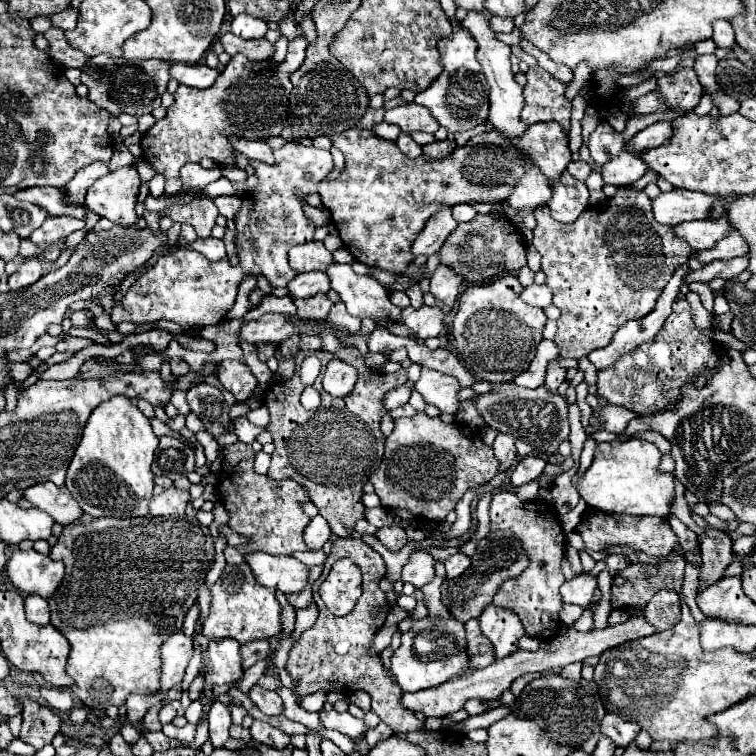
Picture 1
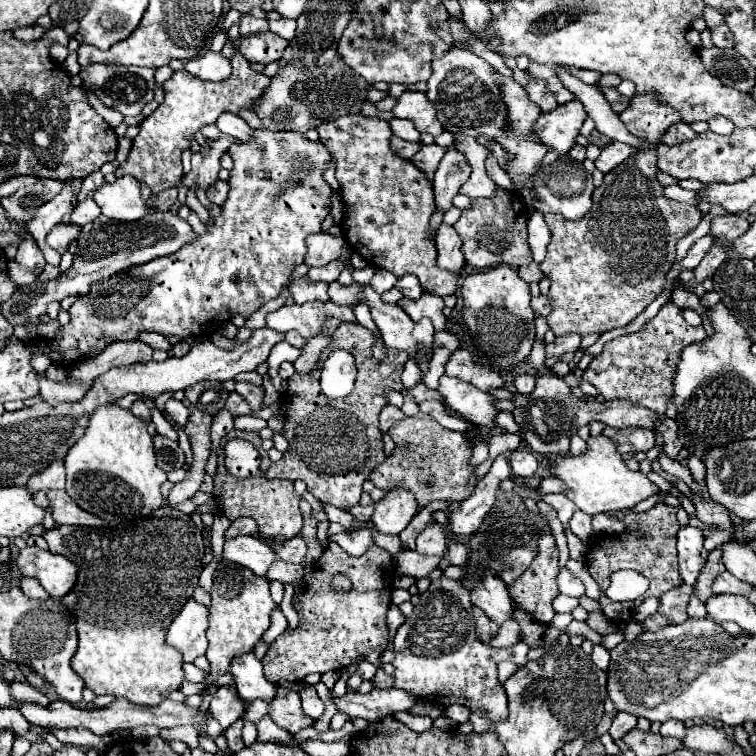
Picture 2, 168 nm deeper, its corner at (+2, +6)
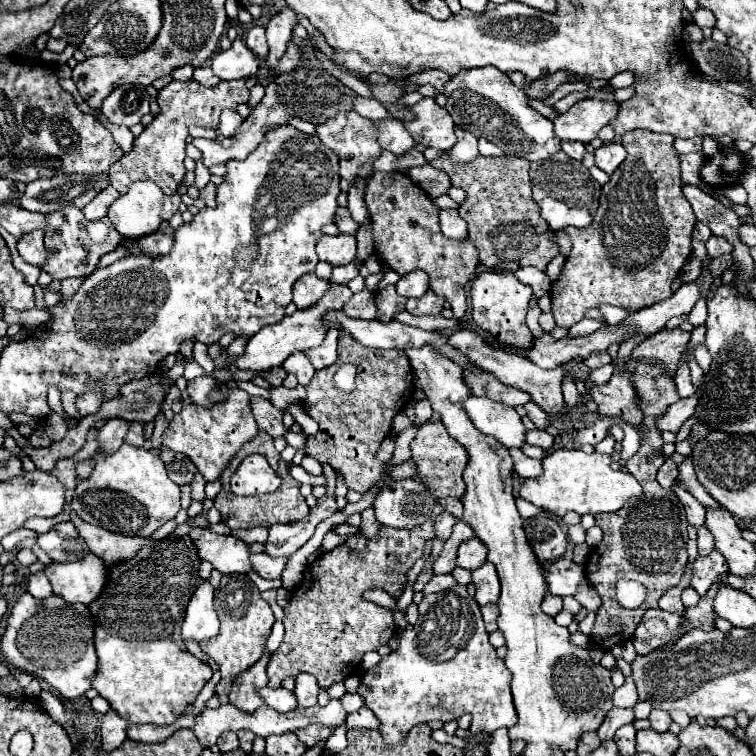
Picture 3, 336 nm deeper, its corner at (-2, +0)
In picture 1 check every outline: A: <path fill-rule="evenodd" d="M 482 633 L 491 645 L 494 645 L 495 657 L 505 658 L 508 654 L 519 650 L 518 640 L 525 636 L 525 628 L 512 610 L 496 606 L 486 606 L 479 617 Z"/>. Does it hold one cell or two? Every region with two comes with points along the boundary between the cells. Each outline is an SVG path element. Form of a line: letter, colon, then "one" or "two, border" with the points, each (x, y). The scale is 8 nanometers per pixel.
A: one

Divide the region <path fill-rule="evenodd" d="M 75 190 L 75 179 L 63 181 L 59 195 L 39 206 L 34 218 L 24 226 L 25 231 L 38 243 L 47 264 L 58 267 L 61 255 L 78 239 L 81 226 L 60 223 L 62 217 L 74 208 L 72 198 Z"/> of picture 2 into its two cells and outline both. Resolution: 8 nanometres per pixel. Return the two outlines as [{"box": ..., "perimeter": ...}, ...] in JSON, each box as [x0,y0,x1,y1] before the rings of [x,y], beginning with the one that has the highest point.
[{"box":[24,179,76,266],"perimeter":[[[68,179],[63,181],[63,186],[59,195],[39,206],[34,218],[25,224],[24,229],[32,235],[38,243],[47,264],[59,266],[61,254],[55,252],[46,243],[46,236],[52,228],[62,221],[62,217],[73,210],[74,191],[76,190],[76,180]]]},{"box":[46,223,81,255],"perimeter":[[[58,223],[46,236],[46,243],[48,243],[48,246],[53,248],[55,252],[62,255],[66,250],[69,250],[70,244],[78,239],[80,228],[81,226],[77,226],[77,224]]]}]

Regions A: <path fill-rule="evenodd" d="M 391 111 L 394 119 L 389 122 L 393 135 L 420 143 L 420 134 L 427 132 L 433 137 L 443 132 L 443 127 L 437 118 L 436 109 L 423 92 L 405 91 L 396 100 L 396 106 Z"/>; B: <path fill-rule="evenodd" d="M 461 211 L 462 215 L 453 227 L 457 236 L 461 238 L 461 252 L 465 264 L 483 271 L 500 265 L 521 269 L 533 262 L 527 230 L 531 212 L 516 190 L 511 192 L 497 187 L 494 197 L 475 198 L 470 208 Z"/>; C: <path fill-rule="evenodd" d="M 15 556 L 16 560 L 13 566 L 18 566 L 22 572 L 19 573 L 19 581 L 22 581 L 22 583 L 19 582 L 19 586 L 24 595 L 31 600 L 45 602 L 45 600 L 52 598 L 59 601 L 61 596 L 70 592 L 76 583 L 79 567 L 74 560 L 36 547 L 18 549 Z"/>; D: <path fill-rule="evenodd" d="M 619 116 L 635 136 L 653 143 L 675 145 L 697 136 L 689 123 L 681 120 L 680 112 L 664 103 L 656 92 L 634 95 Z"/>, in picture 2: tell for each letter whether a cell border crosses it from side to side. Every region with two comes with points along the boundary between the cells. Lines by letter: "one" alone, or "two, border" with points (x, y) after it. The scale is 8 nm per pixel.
A: two, border (394, 117), (409, 119), (420, 133)
B: one
C: two, border (20, 577), (35, 577), (39, 581), (40, 586), (51, 597)
D: two, border (680, 119), (674, 122), (662, 134), (660, 137), (661, 142)

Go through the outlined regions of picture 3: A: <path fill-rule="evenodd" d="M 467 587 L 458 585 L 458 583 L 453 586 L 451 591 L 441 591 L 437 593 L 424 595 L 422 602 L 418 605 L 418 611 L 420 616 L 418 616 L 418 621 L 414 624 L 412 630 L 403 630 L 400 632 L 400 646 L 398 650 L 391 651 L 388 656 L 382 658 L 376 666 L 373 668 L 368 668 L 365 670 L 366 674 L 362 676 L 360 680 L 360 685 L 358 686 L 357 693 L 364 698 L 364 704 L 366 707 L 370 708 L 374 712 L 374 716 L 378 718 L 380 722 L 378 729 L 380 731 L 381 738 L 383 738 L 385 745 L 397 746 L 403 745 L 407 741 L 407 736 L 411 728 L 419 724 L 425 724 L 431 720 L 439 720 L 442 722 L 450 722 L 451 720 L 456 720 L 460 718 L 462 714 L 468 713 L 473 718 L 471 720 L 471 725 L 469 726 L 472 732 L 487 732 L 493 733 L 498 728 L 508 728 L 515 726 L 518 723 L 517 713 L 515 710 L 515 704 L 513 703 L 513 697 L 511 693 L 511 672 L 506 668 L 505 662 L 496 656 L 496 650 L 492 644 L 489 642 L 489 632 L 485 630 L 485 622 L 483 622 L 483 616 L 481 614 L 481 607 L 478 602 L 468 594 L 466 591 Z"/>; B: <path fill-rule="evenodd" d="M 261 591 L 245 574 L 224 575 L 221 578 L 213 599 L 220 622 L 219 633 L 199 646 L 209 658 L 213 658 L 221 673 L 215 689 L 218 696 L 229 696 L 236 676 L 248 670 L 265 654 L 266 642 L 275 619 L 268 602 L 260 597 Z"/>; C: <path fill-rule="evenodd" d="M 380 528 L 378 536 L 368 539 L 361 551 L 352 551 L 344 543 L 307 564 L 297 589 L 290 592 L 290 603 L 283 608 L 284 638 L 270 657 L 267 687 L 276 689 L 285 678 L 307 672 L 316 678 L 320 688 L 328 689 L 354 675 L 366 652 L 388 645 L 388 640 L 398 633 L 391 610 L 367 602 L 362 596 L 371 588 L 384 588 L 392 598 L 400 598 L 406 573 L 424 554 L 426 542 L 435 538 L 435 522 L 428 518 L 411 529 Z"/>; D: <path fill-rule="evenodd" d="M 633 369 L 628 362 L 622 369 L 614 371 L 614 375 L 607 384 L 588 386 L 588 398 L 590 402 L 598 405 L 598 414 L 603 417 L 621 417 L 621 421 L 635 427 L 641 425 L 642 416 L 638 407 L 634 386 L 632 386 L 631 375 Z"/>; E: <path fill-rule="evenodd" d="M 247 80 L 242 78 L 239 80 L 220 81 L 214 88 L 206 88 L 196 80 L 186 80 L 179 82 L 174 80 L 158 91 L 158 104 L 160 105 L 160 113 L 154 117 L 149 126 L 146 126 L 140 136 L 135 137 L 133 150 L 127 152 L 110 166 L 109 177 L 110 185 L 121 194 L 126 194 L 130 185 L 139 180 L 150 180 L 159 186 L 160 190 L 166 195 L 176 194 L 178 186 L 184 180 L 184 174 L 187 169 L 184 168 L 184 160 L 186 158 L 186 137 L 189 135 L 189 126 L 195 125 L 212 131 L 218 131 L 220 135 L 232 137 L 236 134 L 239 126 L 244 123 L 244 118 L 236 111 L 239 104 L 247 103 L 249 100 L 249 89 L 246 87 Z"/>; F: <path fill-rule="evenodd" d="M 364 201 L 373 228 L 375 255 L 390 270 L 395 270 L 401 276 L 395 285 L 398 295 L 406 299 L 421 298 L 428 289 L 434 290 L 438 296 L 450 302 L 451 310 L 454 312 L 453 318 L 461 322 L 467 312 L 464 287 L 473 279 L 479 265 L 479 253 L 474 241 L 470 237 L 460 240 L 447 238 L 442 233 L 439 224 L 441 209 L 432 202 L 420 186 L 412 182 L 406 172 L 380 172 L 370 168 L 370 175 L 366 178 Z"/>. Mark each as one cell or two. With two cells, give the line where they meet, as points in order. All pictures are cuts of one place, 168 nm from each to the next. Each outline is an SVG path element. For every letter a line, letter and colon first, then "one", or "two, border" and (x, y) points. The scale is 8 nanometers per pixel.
A: one
B: one
C: one
D: one
E: two, border (235, 109), (226, 108), (220, 114), (217, 130)
F: two, border (401, 276), (412, 269), (421, 269), (428, 277), (429, 288)

